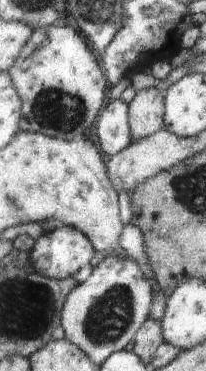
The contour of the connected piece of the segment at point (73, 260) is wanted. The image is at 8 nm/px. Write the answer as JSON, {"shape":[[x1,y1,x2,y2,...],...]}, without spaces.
{"shape":[[57,225,47,229,32,250,36,269,46,277,66,279,77,276,95,258,95,245,78,227]]}

